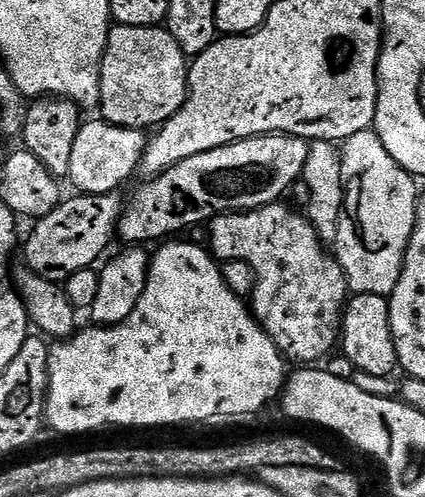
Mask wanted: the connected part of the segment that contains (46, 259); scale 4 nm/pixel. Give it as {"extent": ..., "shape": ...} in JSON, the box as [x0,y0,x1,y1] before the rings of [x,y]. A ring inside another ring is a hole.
{"extent":[24,193,122,278],"shape":[[[90,193],[75,195],[61,200],[54,211],[39,218],[24,245],[24,257],[27,268],[34,273],[41,273],[43,277],[51,278],[52,273],[69,275],[83,269],[93,268],[96,260],[103,255],[111,243],[112,237],[117,236],[116,225],[120,221],[122,212],[121,194]]]}

